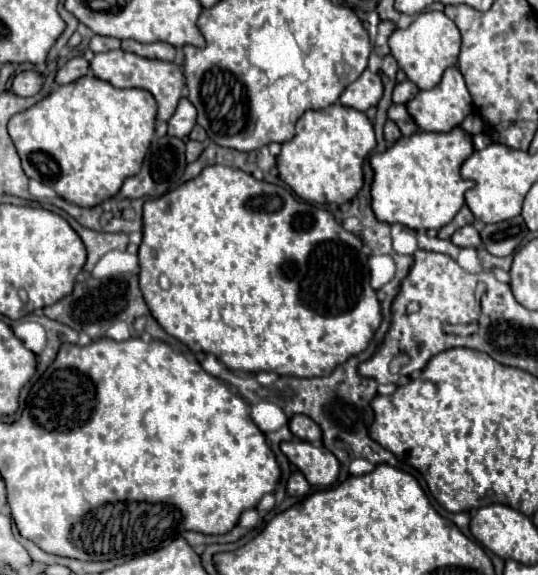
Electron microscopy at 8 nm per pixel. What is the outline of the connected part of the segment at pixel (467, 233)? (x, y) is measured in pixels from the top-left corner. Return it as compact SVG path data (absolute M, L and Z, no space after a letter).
M468 224L468 226L464 226L464 228L460 228L454 236L452 236L452 242L456 244L456 246L460 246L460 248L464 248L464 246L480 246L482 242L480 242L480 234L478 234L478 230L472 226L472 224Z

